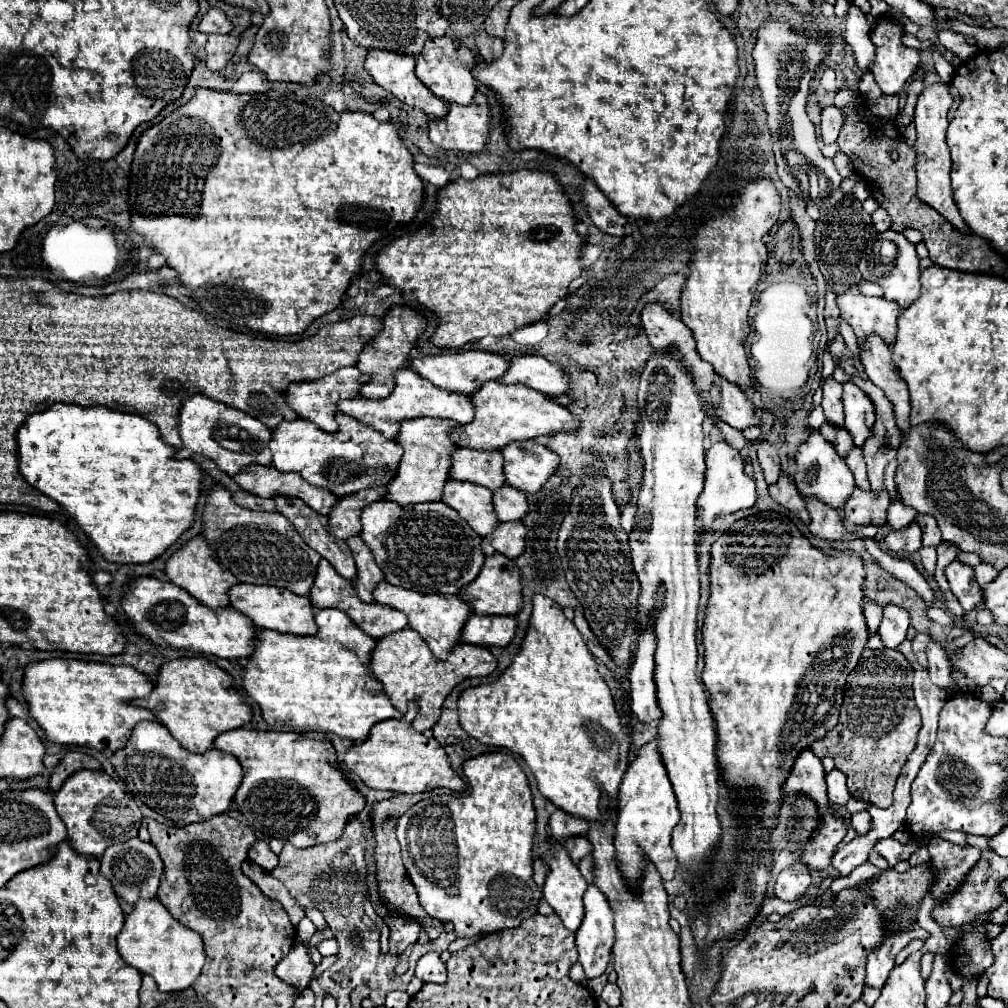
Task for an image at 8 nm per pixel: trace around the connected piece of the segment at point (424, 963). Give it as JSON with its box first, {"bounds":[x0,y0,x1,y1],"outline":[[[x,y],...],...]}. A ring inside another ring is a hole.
{"bounds":[416,952,446,982],"outline":[[[428,952],[426,956],[422,956],[418,960],[416,966],[416,978],[420,978],[422,982],[446,982],[446,964],[440,960],[440,956],[436,952]]]}

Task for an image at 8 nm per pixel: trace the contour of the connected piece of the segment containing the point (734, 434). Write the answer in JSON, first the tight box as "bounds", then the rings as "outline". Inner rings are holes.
{"bounds":[716,422,756,450],"outline":[[[716,422],[716,426],[720,428],[720,432],[724,434],[724,438],[728,440],[728,444],[730,444],[732,448],[740,450],[740,448],[744,448],[746,444],[756,446],[756,442],[746,442],[746,440],[744,440],[744,436],[742,436],[742,432],[740,432],[740,430],[736,430],[736,428],[732,428],[732,426],[728,426],[728,424],[724,424],[724,422]]]}

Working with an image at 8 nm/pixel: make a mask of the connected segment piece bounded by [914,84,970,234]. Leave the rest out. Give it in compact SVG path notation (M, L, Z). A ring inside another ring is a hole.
M932 84L926 90L920 92L916 108L914 108L914 124L916 124L916 178L918 178L918 192L916 196L932 206L936 212L940 212L948 222L954 224L956 230L968 234L960 212L956 210L956 204L952 200L952 188L950 188L950 148L946 144L946 128L948 128L948 110L952 106L952 94L948 84Z

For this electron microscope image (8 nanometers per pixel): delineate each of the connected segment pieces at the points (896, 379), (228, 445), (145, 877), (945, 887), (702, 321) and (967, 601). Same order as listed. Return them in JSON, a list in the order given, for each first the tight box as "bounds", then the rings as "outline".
[{"bounds":[860,336,910,422],"outline":[[[868,336],[868,344],[860,346],[860,360],[868,378],[886,392],[888,400],[894,404],[896,422],[908,420],[910,416],[910,400],[908,388],[900,376],[896,376],[896,368],[890,358],[890,346],[880,340],[880,336]]]},{"bounds":[176,394,272,476],"outline":[[[202,394],[186,400],[180,408],[180,436],[184,448],[176,452],[176,456],[192,458],[194,454],[204,454],[214,460],[226,474],[236,476],[244,466],[260,464],[272,466],[272,452],[268,448],[268,440],[272,440],[272,430],[264,426],[260,420],[216,400],[210,400]]]},{"bounds":[100,838,162,904],"outline":[[[132,838],[124,844],[114,844],[106,848],[104,856],[100,858],[100,872],[110,880],[114,892],[120,898],[124,898],[128,904],[136,904],[138,900],[156,898],[162,874],[162,860],[152,844],[146,844],[140,838]]]},{"bounds":[928,834,990,902],"outline":[[[967,834],[967,841],[971,846],[962,848],[962,846],[946,842],[942,838],[930,840],[928,864],[932,864],[932,868],[940,868],[940,880],[936,880],[936,884],[932,884],[932,888],[934,888],[932,896],[936,902],[942,902],[948,894],[954,892],[954,888],[960,886],[964,876],[978,862],[980,850],[990,850],[986,836]]]},{"bounds":[680,176,780,386],"outline":[[[762,176],[756,182],[750,182],[746,188],[738,190],[730,208],[718,210],[708,222],[704,222],[688,244],[690,272],[680,292],[680,318],[690,328],[700,358],[710,362],[720,376],[724,376],[728,382],[736,386],[754,386],[754,380],[750,378],[748,354],[744,346],[746,336],[750,334],[748,310],[754,300],[754,286],[762,278],[768,260],[768,250],[762,238],[778,222],[778,216],[780,216],[780,194],[774,188],[774,184],[768,180],[768,176]]]},{"bounds":[946,560,982,612],"outline":[[[954,560],[948,568],[946,568],[946,578],[950,582],[950,590],[954,592],[954,596],[958,598],[958,602],[962,604],[962,608],[966,612],[974,610],[976,604],[980,604],[982,600],[982,590],[974,578],[974,570],[972,566],[966,566],[958,560]]]}]

